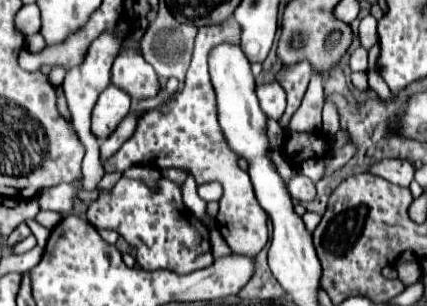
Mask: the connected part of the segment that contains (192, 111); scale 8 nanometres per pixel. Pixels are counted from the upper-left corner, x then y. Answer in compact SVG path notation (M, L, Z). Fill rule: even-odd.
M225 21L223 25L207 25L207 29L199 29L193 49L193 61L187 71L185 85L181 87L181 93L161 111L149 111L143 121L139 121L135 135L125 141L115 153L115 157L107 159L103 169L105 173L113 171L127 171L133 165L151 165L157 169L183 169L195 177L195 183L201 185L207 181L217 181L223 186L223 197L221 197L221 209L217 215L217 225L231 247L233 253L253 257L257 255L267 239L269 239L269 227L267 227L267 213L263 213L249 173L239 169L239 155L231 153L223 131L219 129L217 121L217 105L215 105L215 91L209 81L207 71L207 55L209 51L227 41L233 45L239 45L239 25L235 21Z

